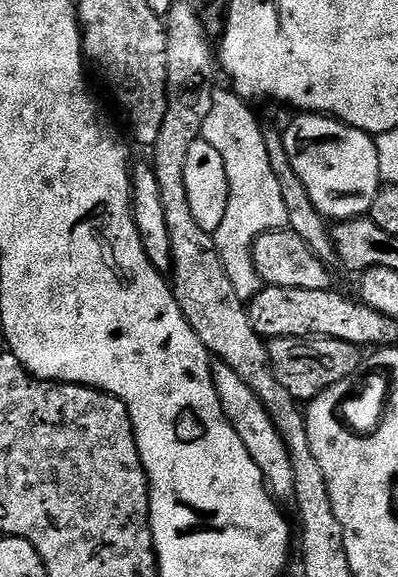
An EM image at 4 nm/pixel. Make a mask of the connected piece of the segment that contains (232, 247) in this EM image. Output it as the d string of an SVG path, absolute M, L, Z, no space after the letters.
M214 89L211 100L211 112L207 112L207 120L201 129L201 138L219 156L223 156L223 168L227 168L227 184L229 185L229 199L227 200L227 216L223 216L223 224L214 232L213 239L217 245L219 256L223 260L223 268L227 268L227 276L231 284L235 284L235 296L242 300L254 298L263 289L261 276L253 263L253 241L260 234L272 230L284 230L289 225L287 220L287 204L283 204L283 192L279 192L279 180L275 180L275 168L271 168L271 156L267 154L266 131L261 130L261 122L246 99L233 93L232 89Z

